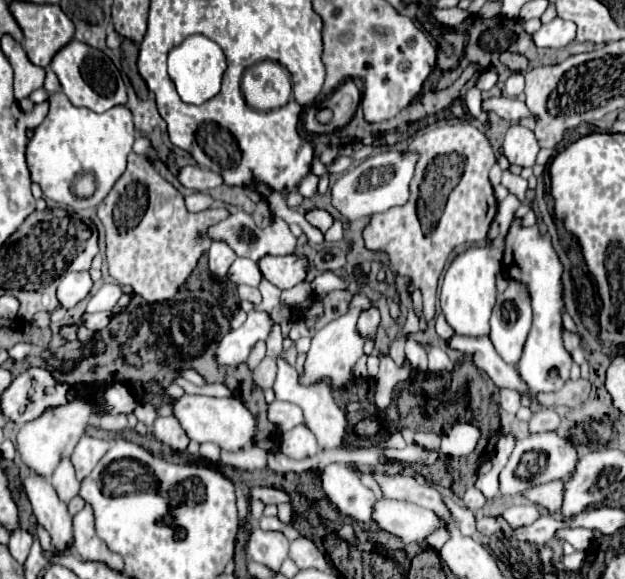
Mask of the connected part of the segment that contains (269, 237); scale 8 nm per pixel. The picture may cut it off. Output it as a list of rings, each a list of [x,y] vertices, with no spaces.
[[[237,211],[237,213],[233,213],[229,219],[217,223],[215,227],[211,227],[211,229],[209,229],[209,237],[211,237],[211,239],[217,239],[217,241],[219,241],[219,239],[227,241],[239,257],[247,257],[247,259],[253,259],[253,261],[259,261],[259,259],[261,259],[263,255],[267,255],[267,253],[269,253],[269,255],[291,255],[291,253],[295,253],[295,249],[297,249],[297,237],[291,233],[289,225],[287,225],[283,219],[273,219],[273,223],[271,223],[269,227],[259,229],[259,227],[253,223],[251,215],[245,213],[245,211]]]

